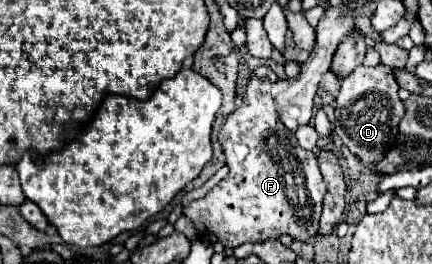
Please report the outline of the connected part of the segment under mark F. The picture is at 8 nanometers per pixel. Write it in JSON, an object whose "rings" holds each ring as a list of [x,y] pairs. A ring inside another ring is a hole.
{"rings":[[[254,74],[250,76],[244,92],[244,104],[228,116],[218,134],[218,142],[224,150],[226,166],[230,170],[226,178],[222,178],[204,198],[198,198],[184,208],[184,214],[194,222],[200,236],[210,242],[222,242],[226,248],[238,248],[246,242],[258,242],[264,238],[280,238],[282,234],[290,234],[294,240],[306,242],[318,234],[326,184],[322,180],[316,156],[304,150],[296,142],[296,136],[280,122],[270,96],[270,86],[270,78],[258,78]]]}

